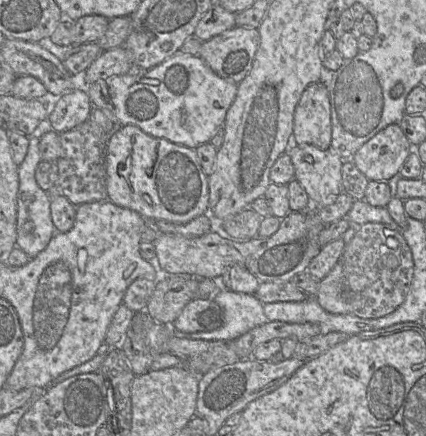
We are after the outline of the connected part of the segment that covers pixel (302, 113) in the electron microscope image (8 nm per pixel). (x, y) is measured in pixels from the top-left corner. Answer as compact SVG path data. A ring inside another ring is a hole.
M321 82L309 85L297 104L294 113L293 138L297 145L313 145L328 150L331 144L331 108L328 88Z

